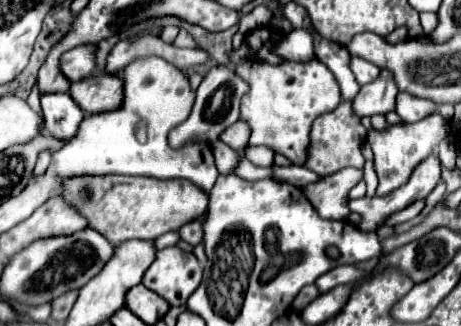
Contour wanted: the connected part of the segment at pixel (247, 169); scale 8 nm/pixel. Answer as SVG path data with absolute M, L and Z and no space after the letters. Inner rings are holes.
M245 156L239 158L239 164L235 166L233 174L237 174L239 178L245 178L245 180L263 180L263 178L271 178L271 170L269 170L269 168L255 166L255 164L249 162Z

